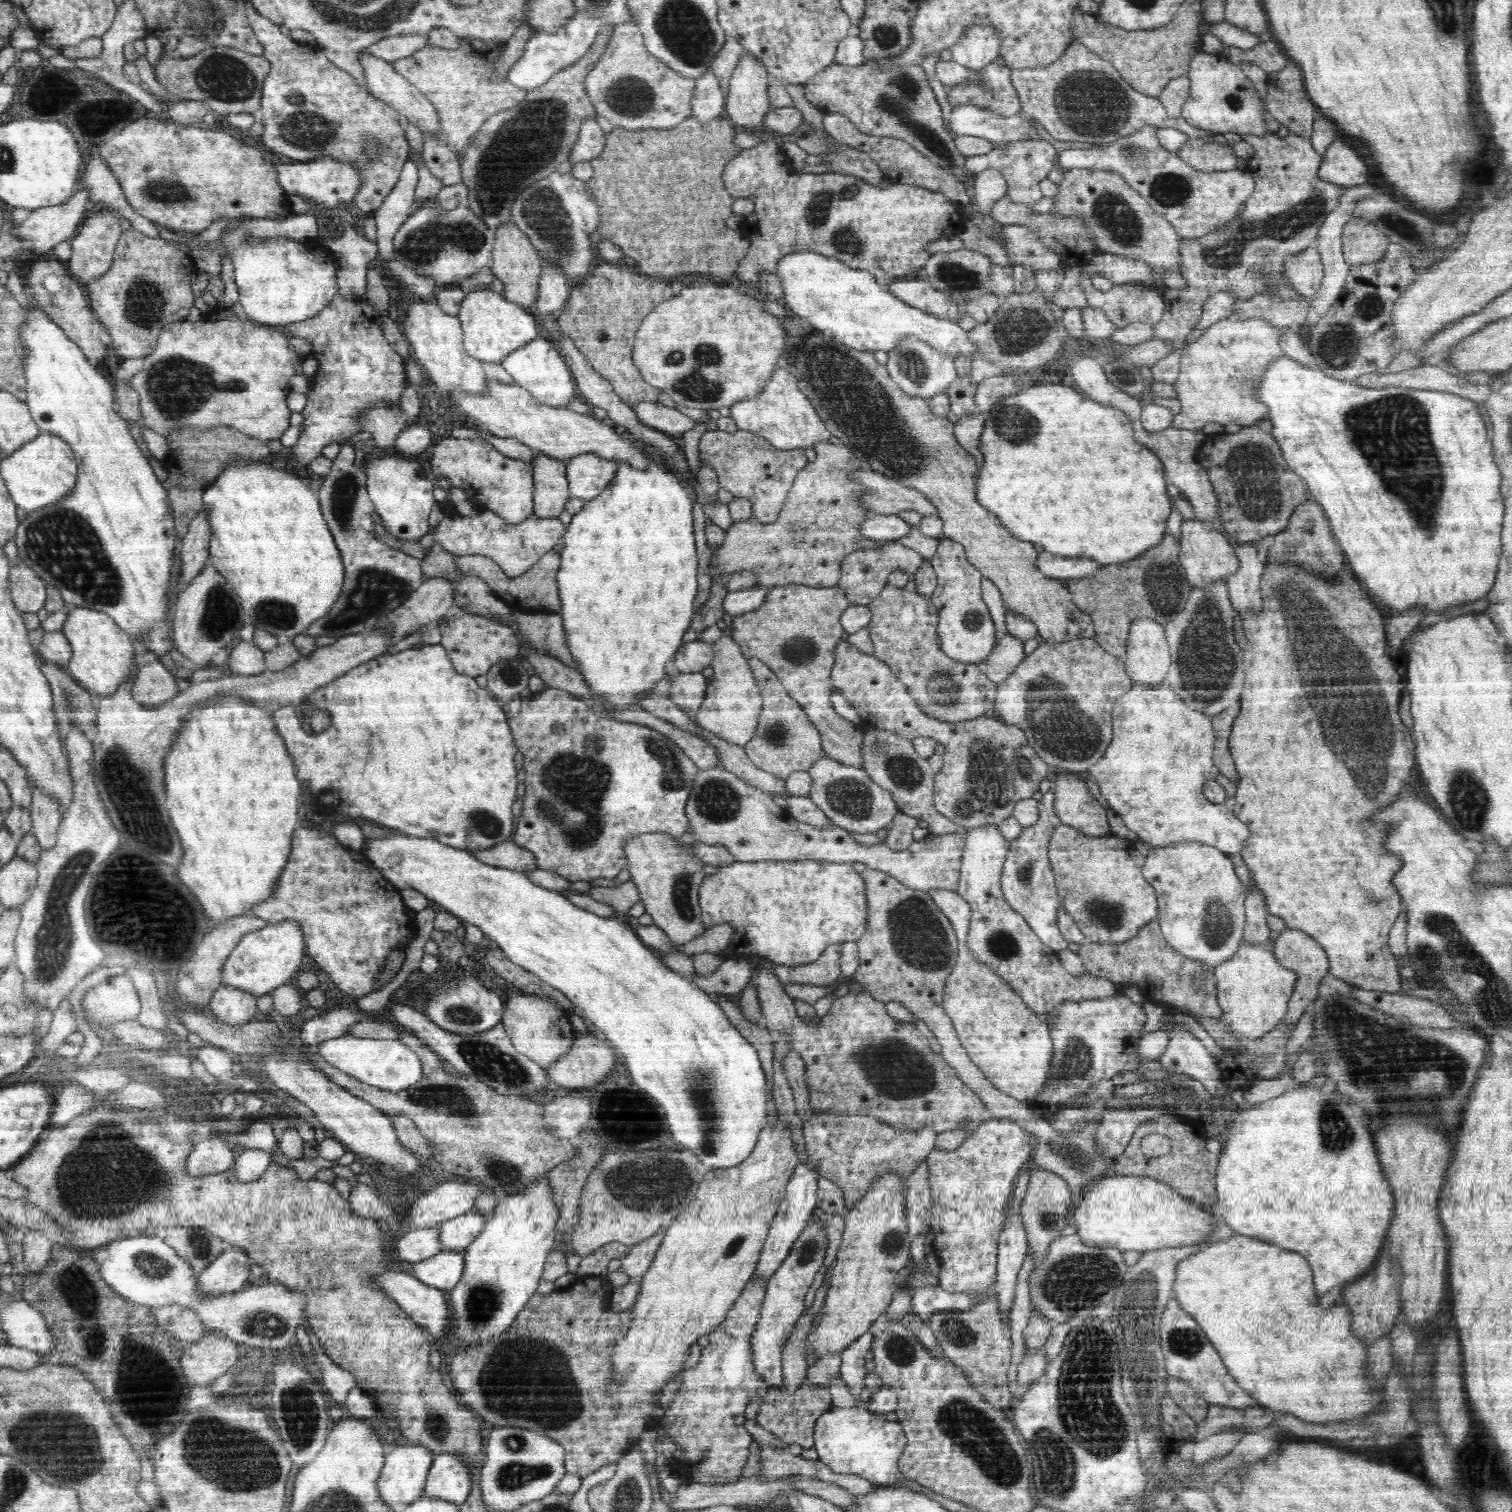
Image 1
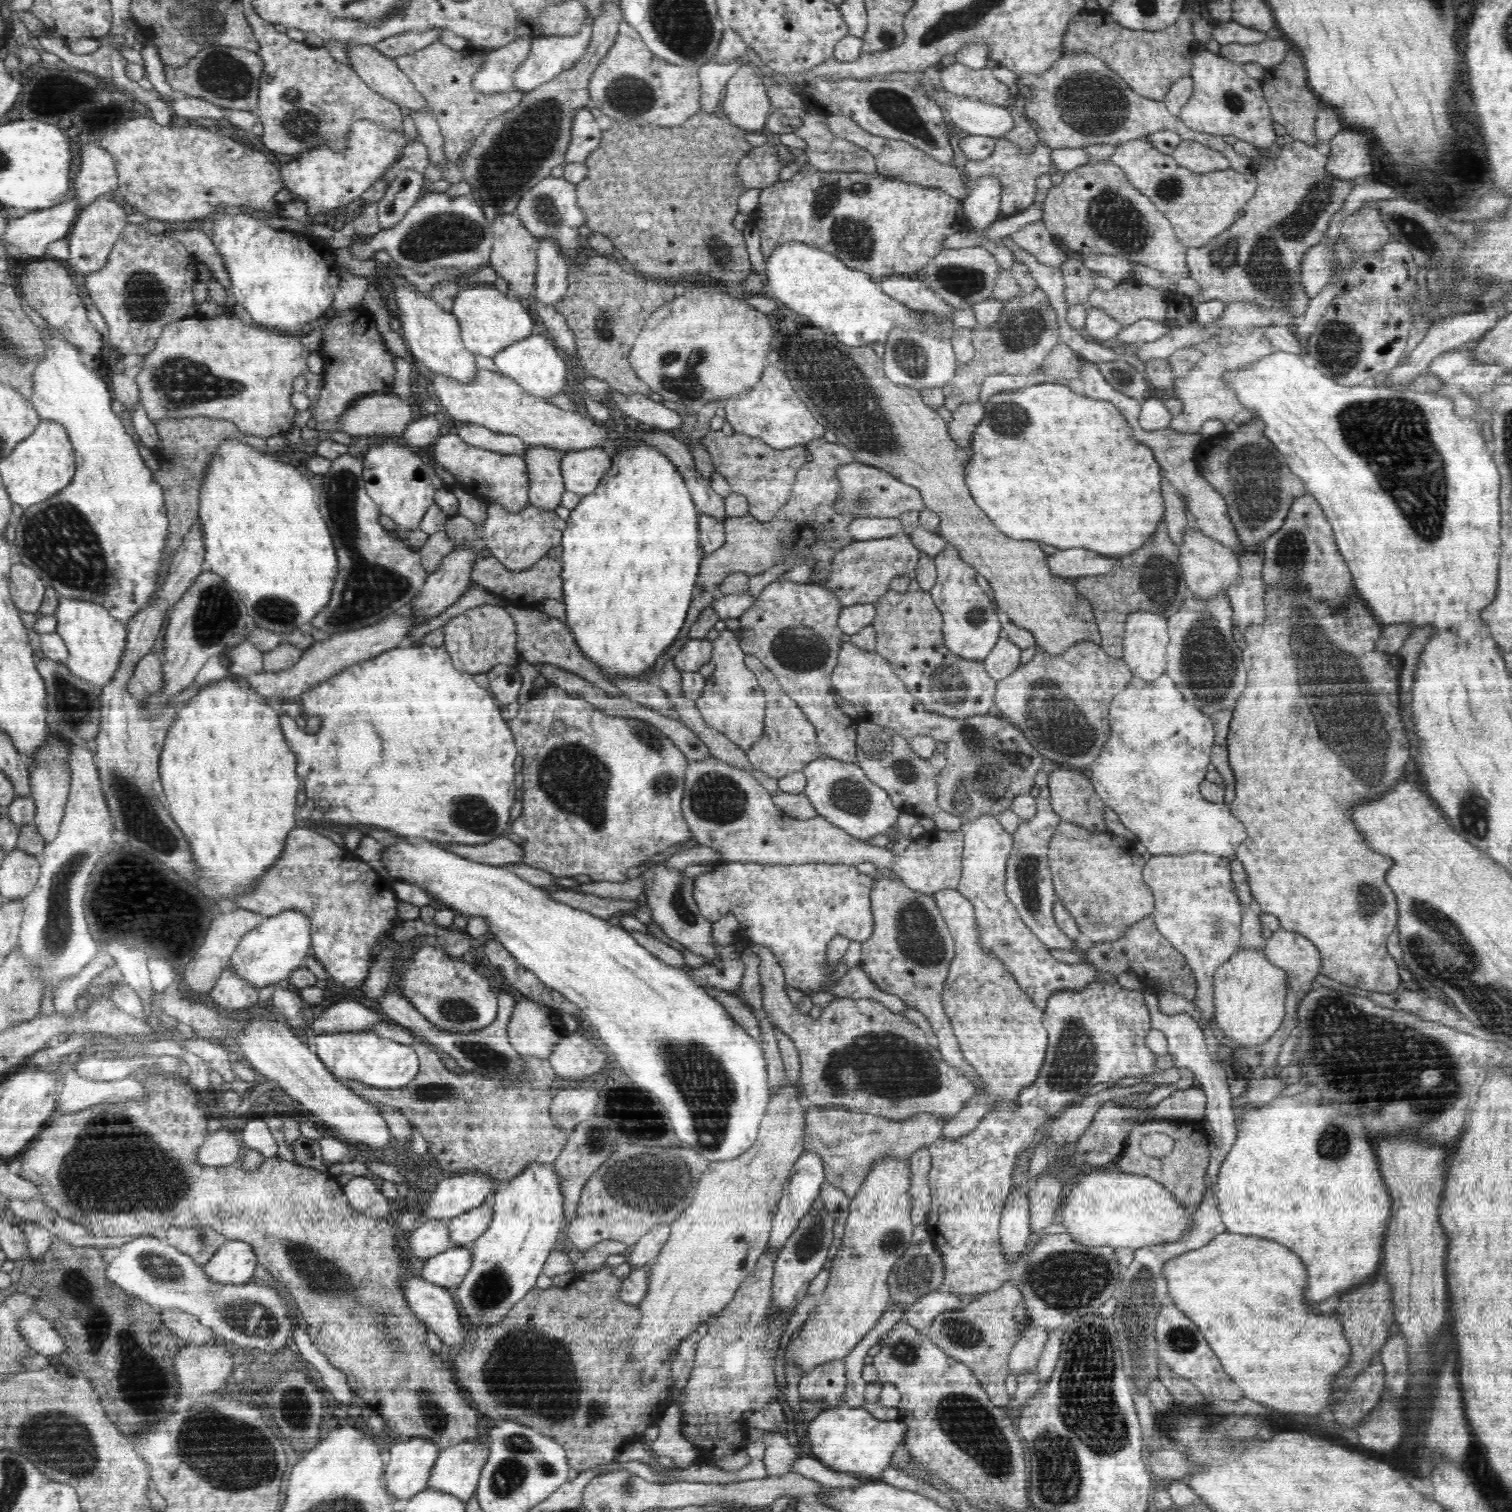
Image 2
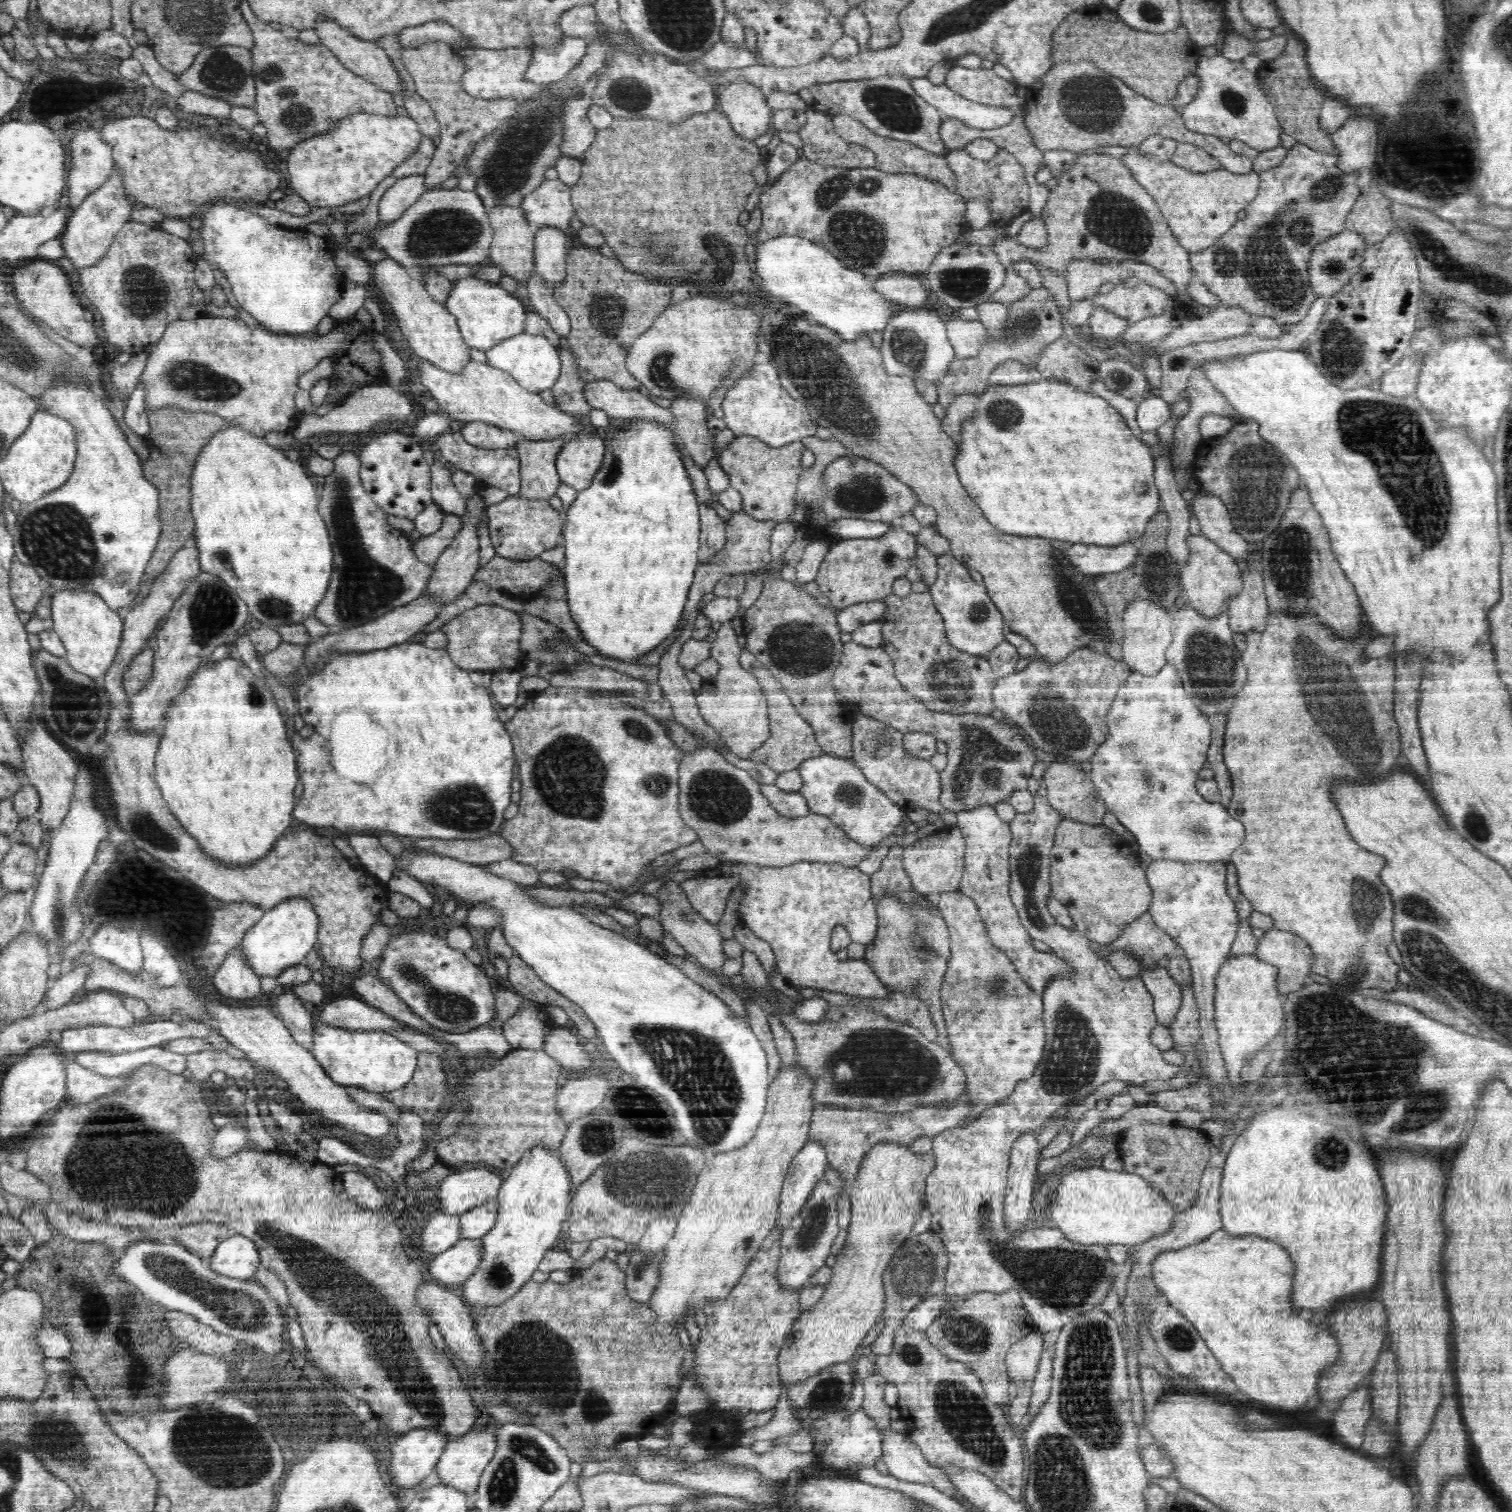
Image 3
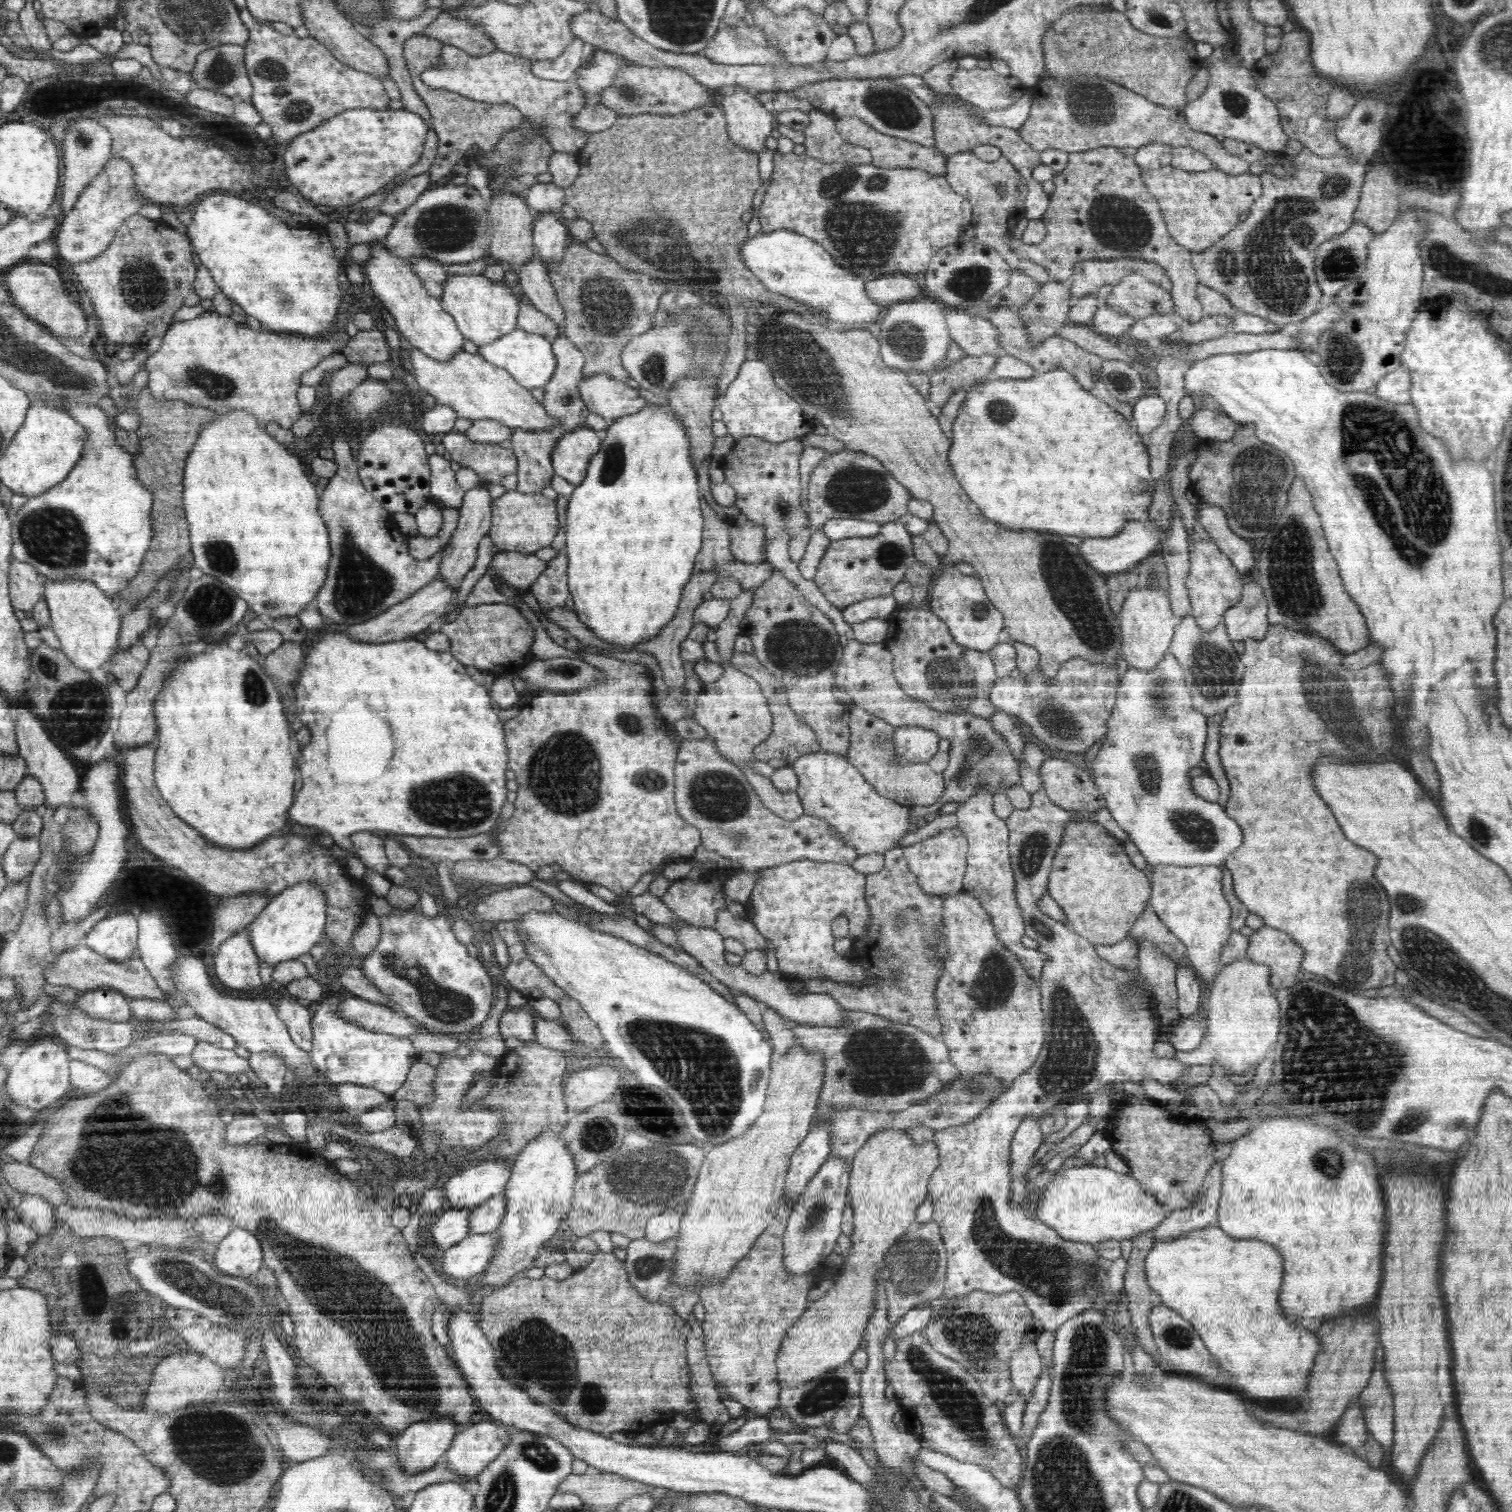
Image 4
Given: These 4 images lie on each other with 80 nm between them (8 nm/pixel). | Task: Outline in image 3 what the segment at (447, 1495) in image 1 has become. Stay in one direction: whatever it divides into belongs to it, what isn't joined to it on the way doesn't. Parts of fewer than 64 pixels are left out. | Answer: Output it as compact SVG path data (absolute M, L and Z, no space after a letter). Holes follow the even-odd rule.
M490 1426L477 1432L472 1430L462 1437L456 1437L454 1441L448 1441L435 1468L440 1484L448 1485L449 1488L454 1488L465 1496L472 1494L479 1485L485 1466L492 1460L496 1450L495 1431Z

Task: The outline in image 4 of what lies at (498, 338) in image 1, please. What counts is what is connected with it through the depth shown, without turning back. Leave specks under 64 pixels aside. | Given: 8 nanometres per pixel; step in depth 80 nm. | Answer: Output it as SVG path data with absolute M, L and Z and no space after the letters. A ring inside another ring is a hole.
M449 274L439 299L443 309L455 318L464 338L480 346L518 329L520 299L510 289L503 281L493 281L484 275Z

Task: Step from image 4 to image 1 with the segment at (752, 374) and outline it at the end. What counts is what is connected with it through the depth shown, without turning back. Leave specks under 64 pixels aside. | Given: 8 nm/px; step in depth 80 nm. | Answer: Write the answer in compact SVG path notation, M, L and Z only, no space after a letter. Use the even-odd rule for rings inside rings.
M776 370L773 381L758 397L740 401L730 406L730 418L739 430L759 434L778 450L806 449L832 436L811 400L804 395L800 382L788 370Z

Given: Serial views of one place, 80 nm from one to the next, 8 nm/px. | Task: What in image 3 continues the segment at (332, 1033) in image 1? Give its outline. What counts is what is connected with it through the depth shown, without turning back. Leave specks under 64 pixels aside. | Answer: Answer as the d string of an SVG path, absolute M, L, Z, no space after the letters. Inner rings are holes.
M352 997L340 998L327 1004L321 1011L319 1022L348 1030L386 1031L407 1028L366 1001Z

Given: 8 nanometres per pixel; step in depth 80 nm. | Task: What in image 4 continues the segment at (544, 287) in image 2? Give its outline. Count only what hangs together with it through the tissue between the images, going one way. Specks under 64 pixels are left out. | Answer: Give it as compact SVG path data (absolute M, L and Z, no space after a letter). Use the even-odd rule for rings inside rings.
M540 213L533 221L533 241L536 255L549 270L562 260L566 248L567 227L552 213Z

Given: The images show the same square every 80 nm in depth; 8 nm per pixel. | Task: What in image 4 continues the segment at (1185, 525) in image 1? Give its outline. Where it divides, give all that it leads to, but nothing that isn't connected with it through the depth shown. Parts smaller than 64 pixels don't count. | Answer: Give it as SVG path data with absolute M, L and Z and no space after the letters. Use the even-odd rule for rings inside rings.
M1198 539L1190 544L1190 566L1188 578L1185 579L1188 587L1192 610L1199 626L1204 631L1212 631L1223 620L1225 612L1240 602L1244 582L1240 578L1240 573L1227 557L1213 542Z

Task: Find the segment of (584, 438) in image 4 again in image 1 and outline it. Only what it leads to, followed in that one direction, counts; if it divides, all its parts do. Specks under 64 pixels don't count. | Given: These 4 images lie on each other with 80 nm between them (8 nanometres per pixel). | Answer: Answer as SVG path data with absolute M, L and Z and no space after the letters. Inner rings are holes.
M583 454L565 462L571 497L594 501L608 488L618 472L618 462Z

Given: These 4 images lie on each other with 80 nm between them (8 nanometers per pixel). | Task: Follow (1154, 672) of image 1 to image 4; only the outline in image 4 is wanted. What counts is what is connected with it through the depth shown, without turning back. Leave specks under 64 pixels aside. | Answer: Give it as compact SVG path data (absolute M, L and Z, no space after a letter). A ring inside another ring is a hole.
M1146 588L1130 591L1127 600L1121 606L1119 621L1122 630L1122 656L1128 662L1128 666L1150 670L1163 660L1164 652L1169 650L1180 618L1172 612L1169 593L1166 590Z

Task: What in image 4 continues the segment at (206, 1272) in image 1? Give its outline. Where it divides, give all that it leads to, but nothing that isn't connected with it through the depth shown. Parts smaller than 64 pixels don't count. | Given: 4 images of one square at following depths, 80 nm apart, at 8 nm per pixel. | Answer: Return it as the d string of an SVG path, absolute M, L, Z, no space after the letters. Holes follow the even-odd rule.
M234 1227L218 1244L214 1266L223 1274L252 1276L263 1266L264 1251L254 1233Z

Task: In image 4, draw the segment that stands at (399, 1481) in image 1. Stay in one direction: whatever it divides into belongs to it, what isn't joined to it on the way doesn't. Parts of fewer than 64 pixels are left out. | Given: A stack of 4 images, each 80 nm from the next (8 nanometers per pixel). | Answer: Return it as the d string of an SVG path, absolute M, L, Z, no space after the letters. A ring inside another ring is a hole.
M452 1420L418 1421L398 1435L398 1465L401 1472L427 1472L441 1462L458 1433Z

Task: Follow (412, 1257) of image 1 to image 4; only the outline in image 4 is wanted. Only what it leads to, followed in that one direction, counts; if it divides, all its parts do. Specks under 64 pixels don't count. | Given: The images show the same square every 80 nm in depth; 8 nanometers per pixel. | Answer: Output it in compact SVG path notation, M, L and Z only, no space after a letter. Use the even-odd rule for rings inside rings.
M446 1208L438 1214L438 1219L433 1226L431 1233L433 1240L439 1248L446 1250L447 1248L454 1246L457 1242L464 1240L465 1236L470 1235L470 1223L468 1223L468 1220L470 1220L470 1212L471 1209L467 1208Z

